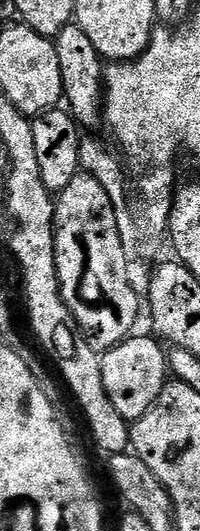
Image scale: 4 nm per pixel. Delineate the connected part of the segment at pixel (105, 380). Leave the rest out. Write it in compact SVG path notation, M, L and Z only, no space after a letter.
M155 336L148 338L127 337L113 349L103 350L100 366L102 367L102 387L114 403L114 411L131 423L137 421L162 395L165 385L170 380L168 353L165 346Z

